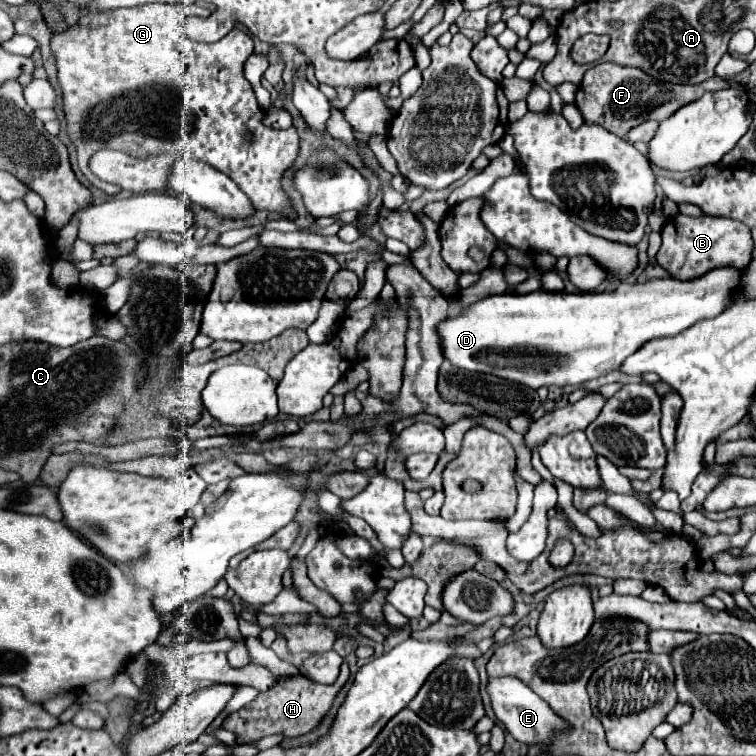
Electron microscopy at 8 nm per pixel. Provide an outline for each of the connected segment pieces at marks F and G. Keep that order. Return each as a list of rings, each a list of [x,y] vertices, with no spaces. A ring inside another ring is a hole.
[[[600,63],[586,71],[582,83],[576,91],[576,105],[582,111],[584,121],[596,121],[610,133],[618,137],[626,137],[626,131],[648,121],[648,119],[666,119],[670,113],[680,109],[686,103],[700,99],[708,91],[728,89],[728,81],[722,77],[712,77],[698,85],[672,85],[664,81],[654,81],[650,75],[642,73],[642,69],[620,67],[614,63]]]
[[[148,3],[132,9],[112,9],[84,15],[66,33],[52,35],[50,49],[58,67],[66,131],[76,147],[80,171],[94,187],[108,195],[118,195],[118,185],[104,183],[90,171],[88,161],[96,151],[116,149],[132,157],[176,153],[178,157],[206,161],[214,169],[226,173],[234,183],[240,185],[244,193],[248,193],[256,209],[274,211],[286,215],[288,219],[296,219],[298,213],[294,211],[292,199],[286,195],[280,181],[284,171],[290,169],[298,157],[300,137],[294,126],[282,130],[264,125],[266,115],[242,71],[246,57],[254,49],[252,37],[240,29],[232,29],[216,43],[196,43],[182,33],[182,17],[180,5]],[[248,131],[254,133],[256,145],[244,141]]]

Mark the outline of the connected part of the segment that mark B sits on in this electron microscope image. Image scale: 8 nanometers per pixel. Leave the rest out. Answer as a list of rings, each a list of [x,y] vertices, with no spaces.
[[[676,215],[670,217],[662,227],[662,247],[656,255],[656,261],[670,273],[670,277],[678,281],[692,281],[702,277],[702,273],[708,273],[718,267],[746,267],[752,259],[752,249],[754,241],[750,229],[740,221],[710,215]]]

